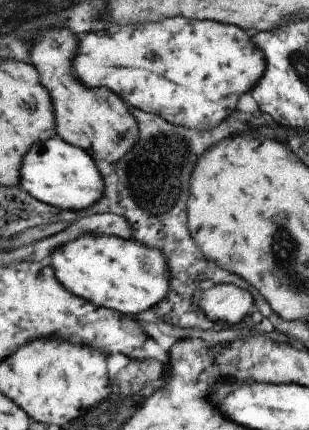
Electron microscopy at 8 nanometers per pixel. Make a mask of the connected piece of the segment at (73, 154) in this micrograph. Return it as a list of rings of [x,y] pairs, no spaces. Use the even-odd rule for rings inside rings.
[[[58,136],[32,145],[22,157],[18,186],[34,199],[65,211],[80,211],[94,205],[104,191],[103,176],[96,163],[79,147],[64,143]]]

